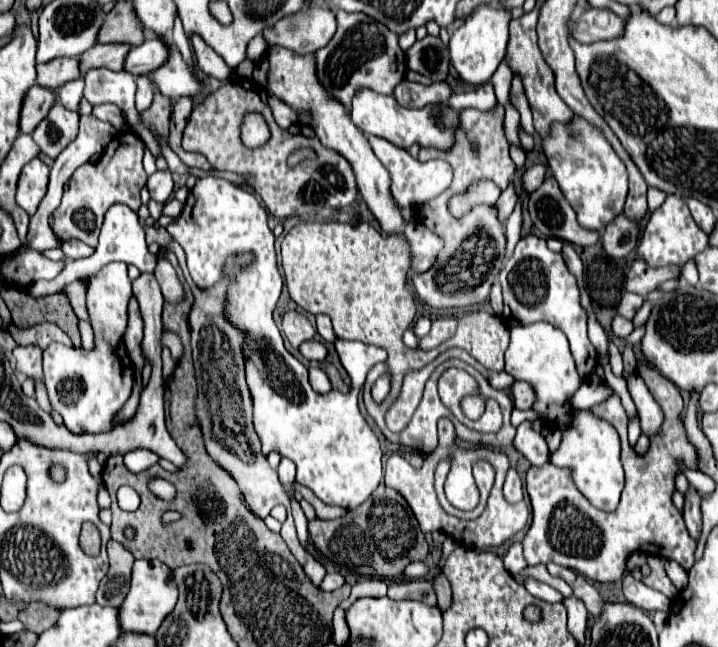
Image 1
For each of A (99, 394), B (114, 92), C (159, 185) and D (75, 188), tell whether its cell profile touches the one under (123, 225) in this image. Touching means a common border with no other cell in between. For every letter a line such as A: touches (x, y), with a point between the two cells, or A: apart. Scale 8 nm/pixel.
A: touches (105, 266)
B: apart
C: apart
D: touches (105, 214)

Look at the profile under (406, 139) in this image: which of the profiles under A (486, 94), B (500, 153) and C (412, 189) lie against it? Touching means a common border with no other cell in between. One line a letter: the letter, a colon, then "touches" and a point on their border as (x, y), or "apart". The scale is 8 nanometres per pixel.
A: touches (451, 108)
B: touches (452, 139)
C: touches (387, 141)

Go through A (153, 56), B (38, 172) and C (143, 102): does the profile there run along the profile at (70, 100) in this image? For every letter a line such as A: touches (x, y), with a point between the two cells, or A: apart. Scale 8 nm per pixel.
A: apart
B: apart
C: apart

